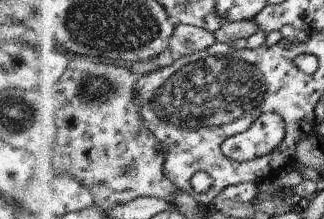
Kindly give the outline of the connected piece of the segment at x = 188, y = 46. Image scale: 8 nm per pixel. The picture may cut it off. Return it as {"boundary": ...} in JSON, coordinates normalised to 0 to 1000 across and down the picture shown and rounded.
{"boundary":[[[552,105],[528,174],[525,233],[543,269],[552,269],[633,233],[670,196],[667,151],[602,114]]]}

